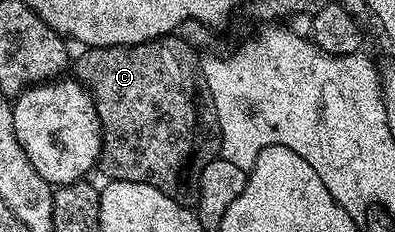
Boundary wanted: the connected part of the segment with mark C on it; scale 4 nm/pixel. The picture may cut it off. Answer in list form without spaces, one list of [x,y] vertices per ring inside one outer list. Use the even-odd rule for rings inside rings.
[[[181,35],[158,37],[141,45],[94,45],[80,50],[71,69],[93,100],[101,124],[99,169],[114,181],[147,183],[163,195],[189,207],[197,196],[197,177],[207,163],[218,160],[221,151],[220,125],[205,86],[199,57]]]

